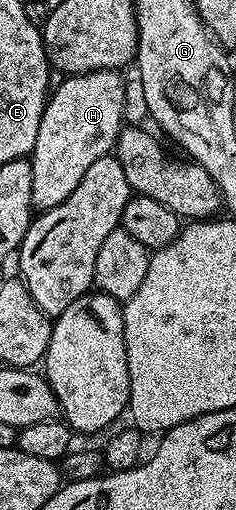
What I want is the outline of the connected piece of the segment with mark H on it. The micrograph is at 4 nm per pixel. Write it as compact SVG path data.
M114 69L76 73L64 76L63 82L50 90L41 127L37 127L35 150L29 155L33 167L31 203L36 210L65 203L89 166L114 150L115 140L125 125L123 104L127 101L127 89L123 86L123 75Z

